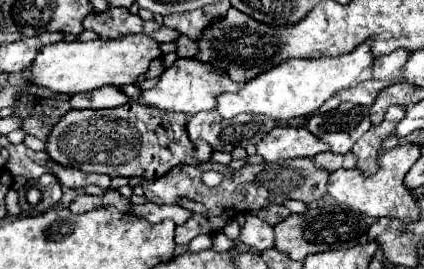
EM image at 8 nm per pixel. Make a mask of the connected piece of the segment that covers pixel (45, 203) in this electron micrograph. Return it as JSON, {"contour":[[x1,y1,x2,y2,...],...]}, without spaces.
{"contour":[[43,174,39,180,35,180,35,186,41,190,41,196,43,196,37,206,27,204,25,188,19,192,19,206,27,214,41,214,41,212,49,210,51,206,55,206,59,202,59,198,61,198,61,184,53,174]]}

